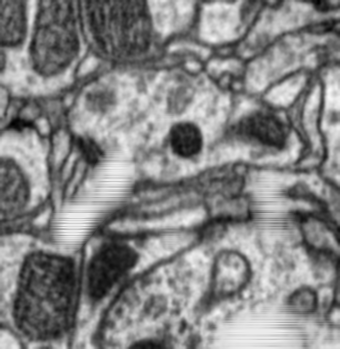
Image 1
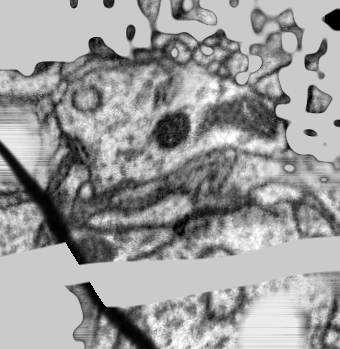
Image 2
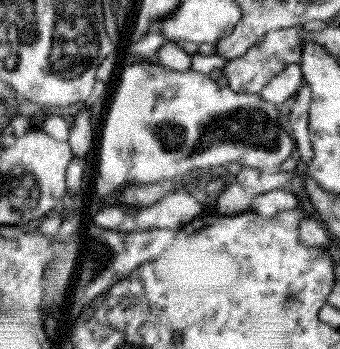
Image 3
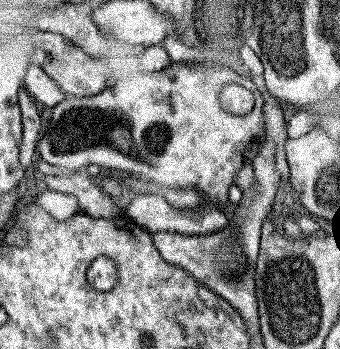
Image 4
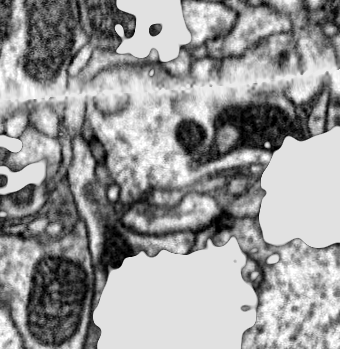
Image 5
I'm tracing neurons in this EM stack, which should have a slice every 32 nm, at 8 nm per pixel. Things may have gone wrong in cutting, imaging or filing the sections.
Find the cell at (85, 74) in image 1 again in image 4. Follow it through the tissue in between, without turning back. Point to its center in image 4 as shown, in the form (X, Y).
(249, 61)

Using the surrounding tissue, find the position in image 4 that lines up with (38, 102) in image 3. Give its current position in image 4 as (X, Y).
(316, 99)

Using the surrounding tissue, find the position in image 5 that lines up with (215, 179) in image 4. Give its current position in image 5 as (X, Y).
(132, 178)

